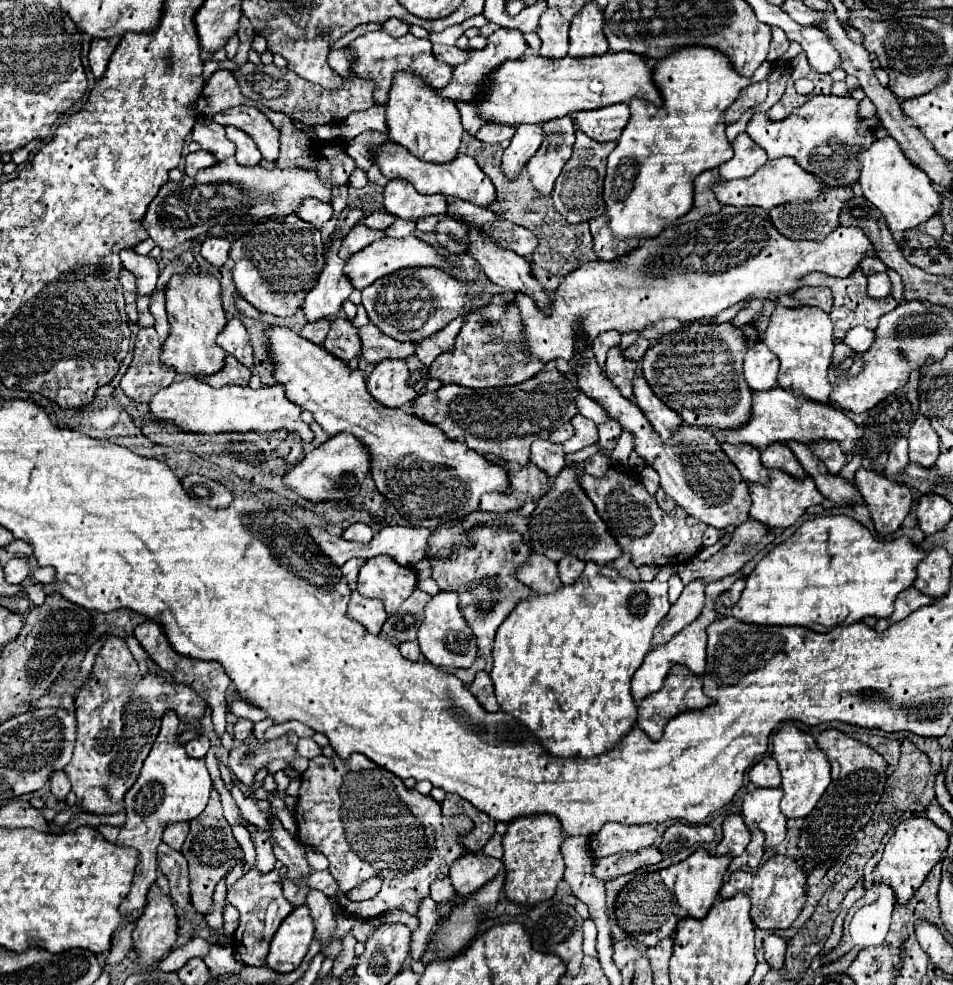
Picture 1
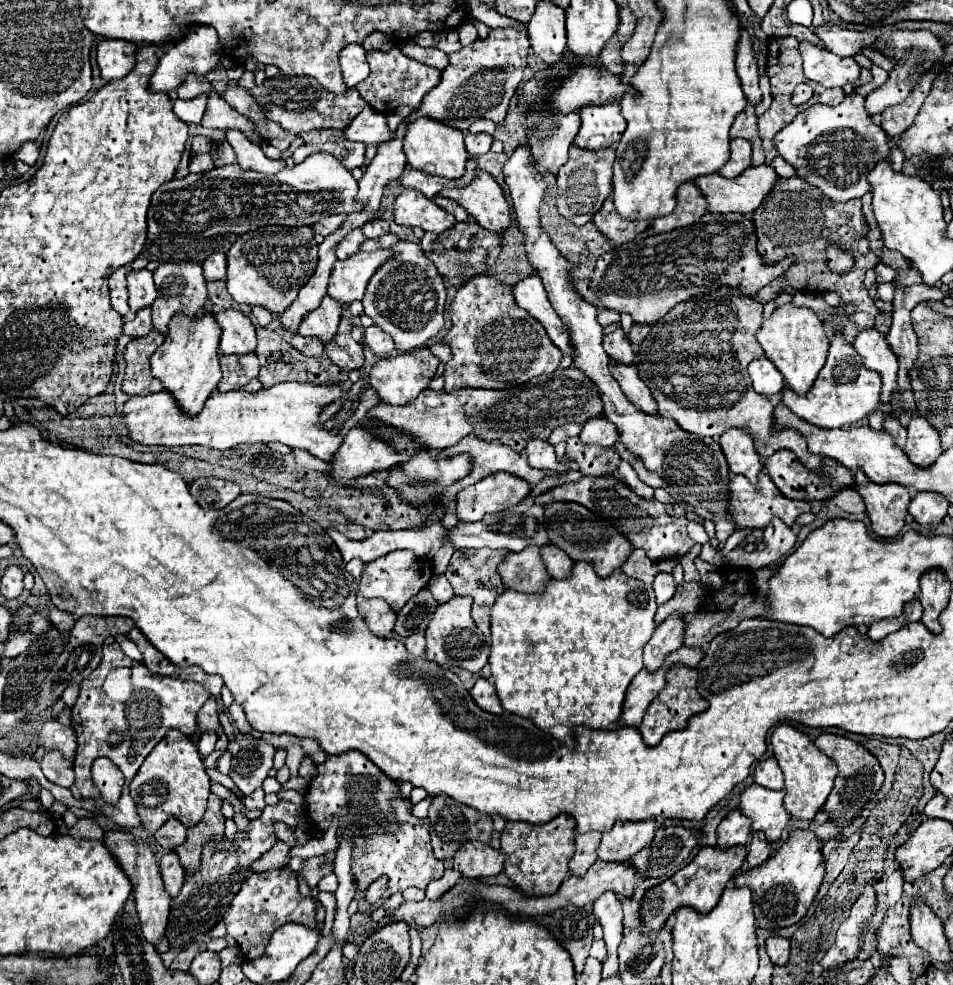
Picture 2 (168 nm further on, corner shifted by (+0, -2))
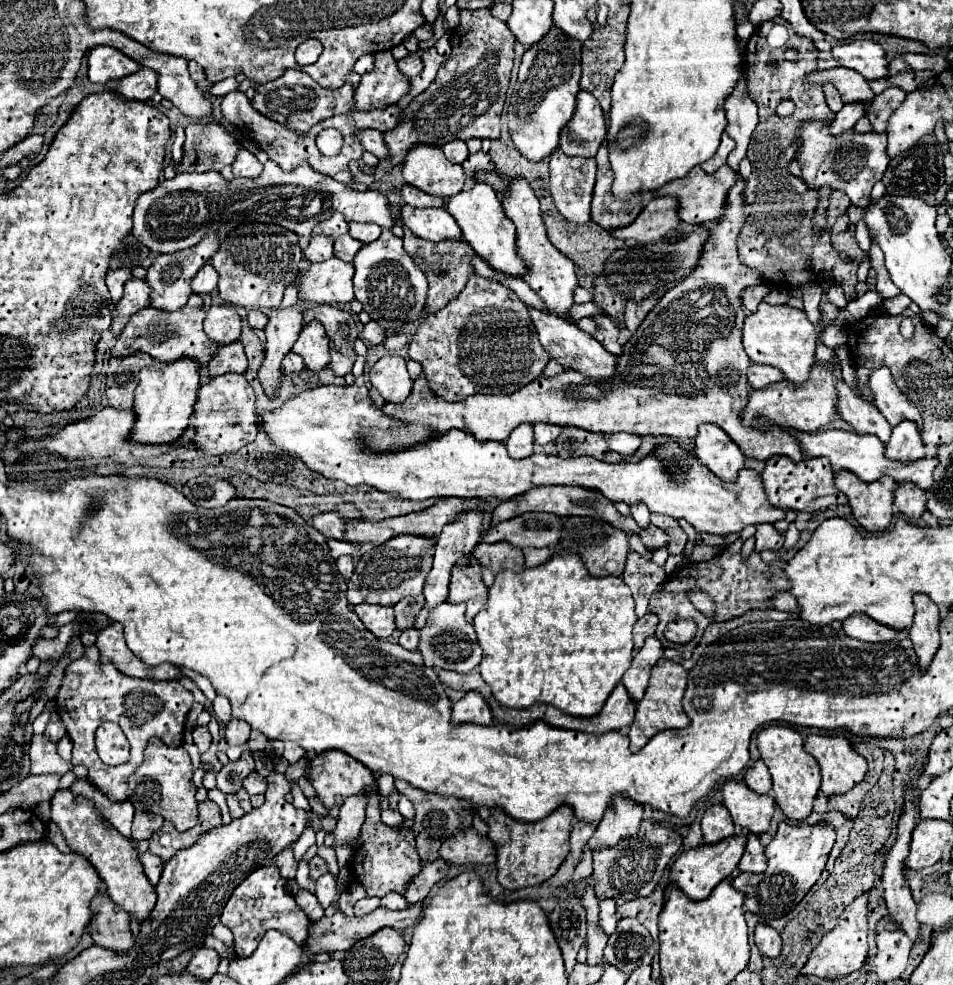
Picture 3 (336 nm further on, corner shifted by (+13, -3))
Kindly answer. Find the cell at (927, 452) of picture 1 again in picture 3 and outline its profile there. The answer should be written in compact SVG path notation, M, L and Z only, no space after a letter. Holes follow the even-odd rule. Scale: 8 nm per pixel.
M901 421L897 427L893 427L891 439L885 443L885 457L903 463L925 457L925 447L915 423Z

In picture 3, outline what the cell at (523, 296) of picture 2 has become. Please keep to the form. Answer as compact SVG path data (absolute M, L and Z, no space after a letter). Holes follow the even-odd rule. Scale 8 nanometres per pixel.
M529 307L529 309L531 309L531 319L533 319L533 323L537 327L537 333L539 333L541 345L563 367L573 369L573 371L581 371L583 375L589 375L593 379L601 379L601 377L613 375L613 367L617 367L615 365L615 357L609 351L605 351L589 333L581 331L575 323L571 323L567 319L561 319L557 315L549 315L549 313L541 313L541 311L533 309L533 307Z

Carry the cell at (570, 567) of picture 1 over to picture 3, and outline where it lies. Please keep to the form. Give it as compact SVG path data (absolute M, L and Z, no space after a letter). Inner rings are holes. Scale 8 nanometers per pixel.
M525 547L523 549L523 555L525 555L525 567L537 567L537 565L543 565L551 555L553 551L551 549L537 549L537 547Z

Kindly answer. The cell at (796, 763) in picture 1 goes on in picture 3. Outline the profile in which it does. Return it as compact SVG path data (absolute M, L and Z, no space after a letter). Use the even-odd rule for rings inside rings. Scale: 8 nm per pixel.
M769 725L757 733L757 747L763 763L773 777L773 797L783 813L793 821L803 821L813 811L813 799L821 787L821 773L817 761L803 749L803 737L783 725Z

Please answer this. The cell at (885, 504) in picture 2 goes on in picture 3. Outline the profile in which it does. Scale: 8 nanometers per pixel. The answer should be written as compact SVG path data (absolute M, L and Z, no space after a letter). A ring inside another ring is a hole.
M851 471L835 473L835 485L849 497L855 519L867 531L885 531L893 517L893 491L897 483L889 477L865 483Z

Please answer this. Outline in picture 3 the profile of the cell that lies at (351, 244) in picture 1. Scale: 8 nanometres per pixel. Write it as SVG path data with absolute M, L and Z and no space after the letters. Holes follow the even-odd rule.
M317 235L317 237L311 237L309 245L303 249L305 253L305 259L307 261L325 261L325 259L331 259L333 257L333 239L331 237L325 237L325 235Z

